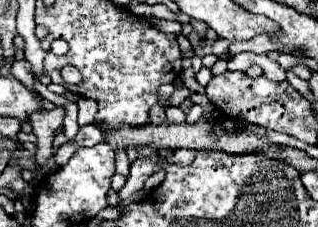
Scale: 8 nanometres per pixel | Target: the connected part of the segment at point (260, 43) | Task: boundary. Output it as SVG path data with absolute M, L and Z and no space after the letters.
M258 34L250 40L234 40L229 47L230 57L240 54L240 52L254 52L254 54L266 54L270 50L280 52L280 46L274 46L272 40L266 34Z

